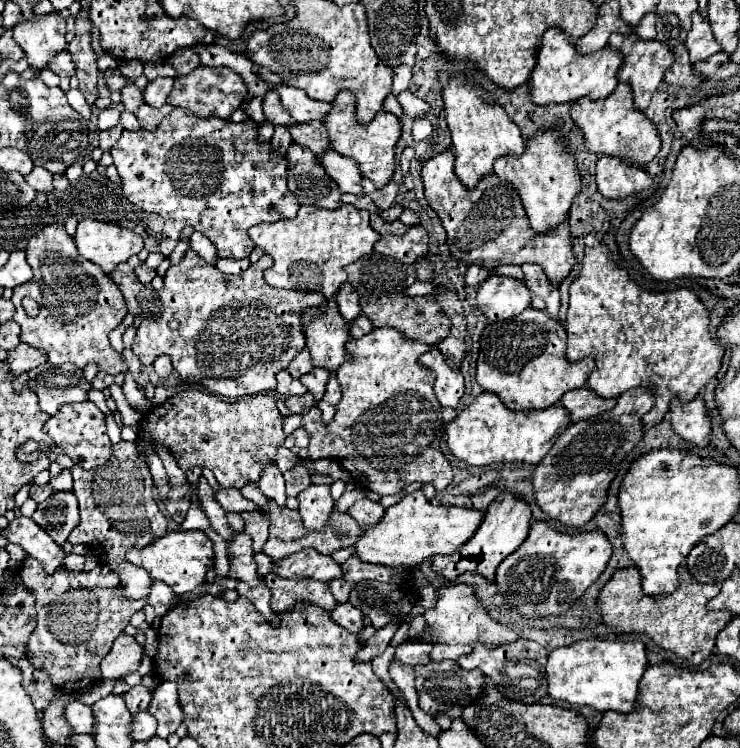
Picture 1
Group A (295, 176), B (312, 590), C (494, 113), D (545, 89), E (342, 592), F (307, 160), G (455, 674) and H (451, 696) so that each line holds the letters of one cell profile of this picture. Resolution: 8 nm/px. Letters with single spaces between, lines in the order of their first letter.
A F
B
C
D
E
G H

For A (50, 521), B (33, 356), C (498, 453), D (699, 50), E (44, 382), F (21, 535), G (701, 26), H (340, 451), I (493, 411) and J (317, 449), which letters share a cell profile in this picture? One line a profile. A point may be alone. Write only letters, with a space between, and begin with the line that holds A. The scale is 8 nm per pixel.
A
B
C I
D G
E
F
H J

